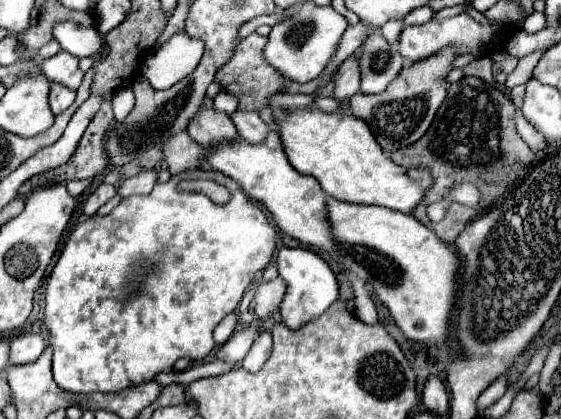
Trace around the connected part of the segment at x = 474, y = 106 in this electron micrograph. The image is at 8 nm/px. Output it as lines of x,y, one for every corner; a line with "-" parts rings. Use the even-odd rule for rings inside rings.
464,77
458,83
450,85
448,99
438,109
438,115
436,115
434,123
430,125
430,131
426,131
426,135
418,143
414,143
410,147
402,147
392,153
392,161
398,165
428,167
432,171
436,183
426,193
424,201
414,209
412,215
418,221
422,221
426,227
434,229
442,241
454,243
454,239
462,233
466,223
470,219
476,219
482,213
482,209
452,203
446,217
438,223
432,223
426,215
426,207
430,203
442,199
454,183
470,181
472,179
470,175
480,175
484,171
500,169
508,159
514,159
516,163
522,163
522,165
530,165
534,161
532,151
522,141
522,137
516,133
514,111
516,111
516,107
500,89
494,89
492,85
484,83
478,77
-
444,141
450,141
454,145
446,145

